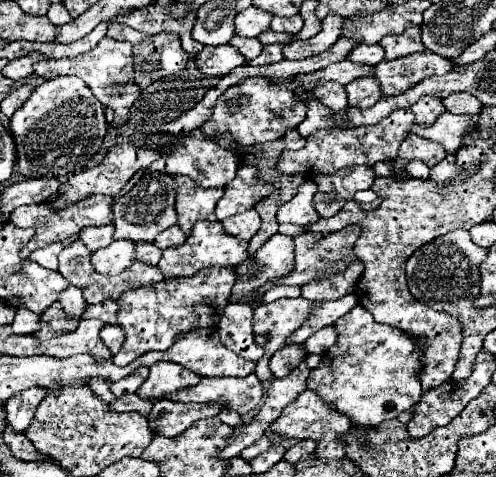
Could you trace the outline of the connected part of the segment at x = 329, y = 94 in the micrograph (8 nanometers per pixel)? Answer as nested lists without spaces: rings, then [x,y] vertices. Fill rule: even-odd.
[[[326,82],[326,84],[318,86],[316,90],[312,90],[312,92],[308,92],[308,94],[302,94],[300,98],[302,98],[302,100],[316,98],[318,102],[322,102],[324,106],[328,106],[328,108],[332,108],[332,110],[342,110],[342,108],[348,106],[344,86],[338,84],[338,82]]]

